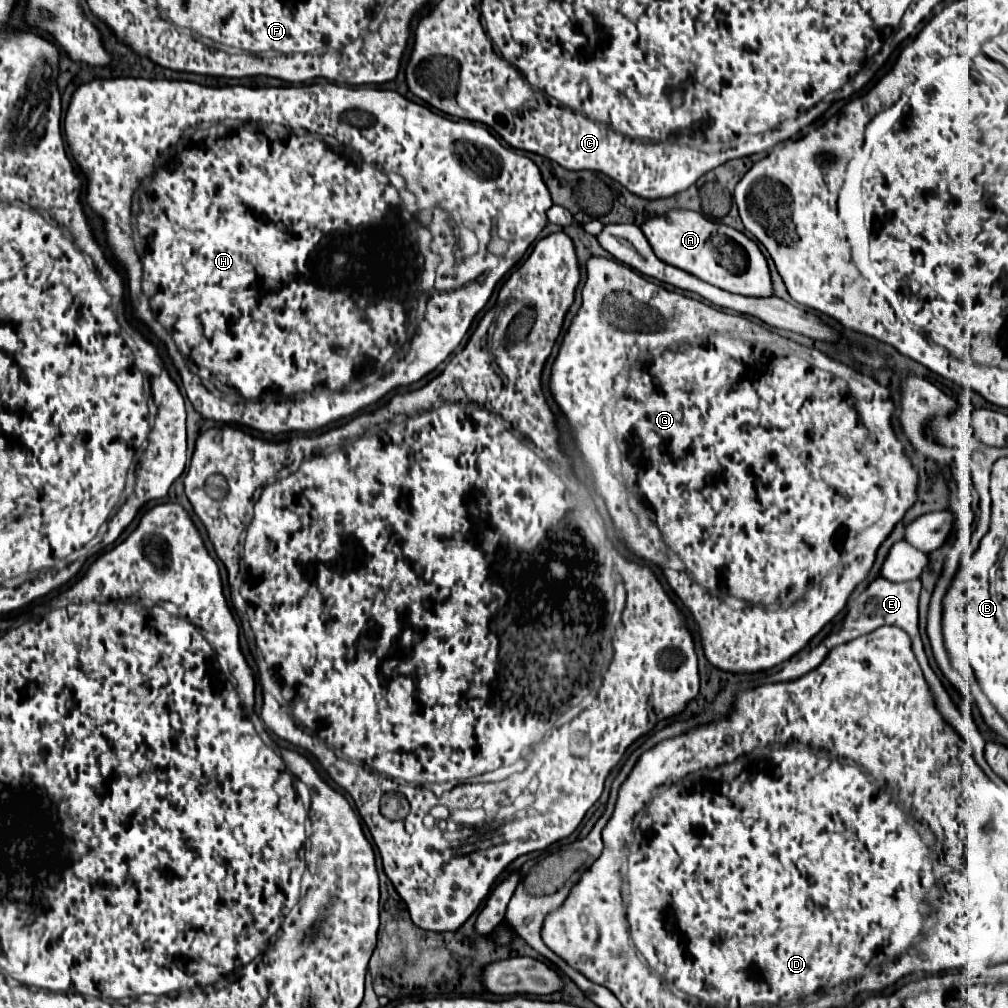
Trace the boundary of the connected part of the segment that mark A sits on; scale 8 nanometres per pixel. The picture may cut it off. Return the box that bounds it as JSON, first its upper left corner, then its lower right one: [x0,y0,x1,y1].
[641,209,773,297]

